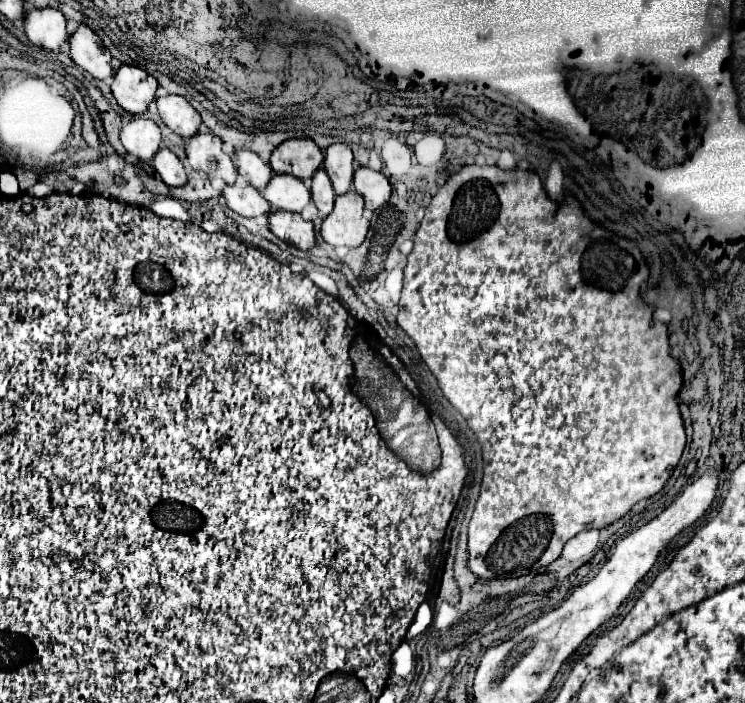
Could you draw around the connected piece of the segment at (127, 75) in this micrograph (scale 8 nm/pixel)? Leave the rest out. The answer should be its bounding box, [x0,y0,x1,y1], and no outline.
[110,64,158,114]

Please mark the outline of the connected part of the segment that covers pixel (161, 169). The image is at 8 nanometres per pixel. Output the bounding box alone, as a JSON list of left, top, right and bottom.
[152,148,188,186]

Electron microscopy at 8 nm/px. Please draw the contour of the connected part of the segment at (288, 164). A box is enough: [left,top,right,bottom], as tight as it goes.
[270,138,324,180]

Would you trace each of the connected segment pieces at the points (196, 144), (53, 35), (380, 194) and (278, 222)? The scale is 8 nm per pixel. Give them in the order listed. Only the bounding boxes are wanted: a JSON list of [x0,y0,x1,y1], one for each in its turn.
[[184,132,236,184],[24,8,68,50],[354,168,392,212],[268,212,314,250]]

